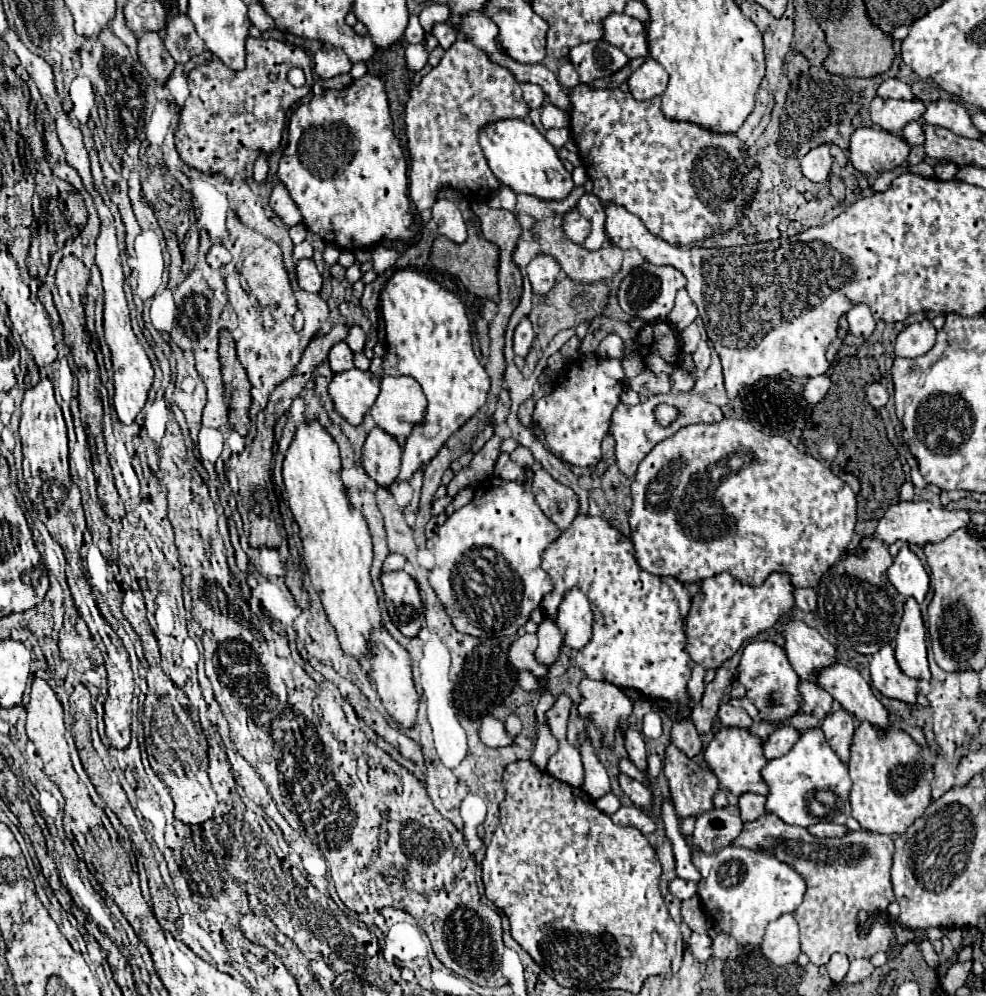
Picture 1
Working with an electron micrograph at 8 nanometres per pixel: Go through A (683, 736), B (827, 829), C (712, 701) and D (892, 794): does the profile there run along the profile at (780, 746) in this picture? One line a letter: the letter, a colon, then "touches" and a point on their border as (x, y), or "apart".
A: apart
B: apart
C: apart
D: apart

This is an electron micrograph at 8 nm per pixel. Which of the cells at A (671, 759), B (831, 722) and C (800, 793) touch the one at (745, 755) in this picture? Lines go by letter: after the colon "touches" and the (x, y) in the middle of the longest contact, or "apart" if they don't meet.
A: touches (715, 776)
B: apart
C: touches (763, 778)

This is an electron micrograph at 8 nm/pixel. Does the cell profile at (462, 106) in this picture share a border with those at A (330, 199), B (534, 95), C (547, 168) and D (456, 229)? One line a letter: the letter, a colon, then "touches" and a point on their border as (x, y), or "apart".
A: touches (408, 178)
B: touches (522, 97)
C: touches (481, 147)
D: touches (432, 206)

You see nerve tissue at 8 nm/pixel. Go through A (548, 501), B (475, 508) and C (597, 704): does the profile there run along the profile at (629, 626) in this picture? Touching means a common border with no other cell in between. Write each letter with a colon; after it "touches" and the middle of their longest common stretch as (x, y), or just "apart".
A: touches (570, 524)
B: touches (545, 569)
C: touches (606, 682)

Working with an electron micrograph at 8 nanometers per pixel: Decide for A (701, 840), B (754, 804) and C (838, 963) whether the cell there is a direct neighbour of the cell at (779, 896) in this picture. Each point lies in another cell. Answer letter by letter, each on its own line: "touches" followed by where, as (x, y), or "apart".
A: touches (709, 853)
B: apart
C: apart

